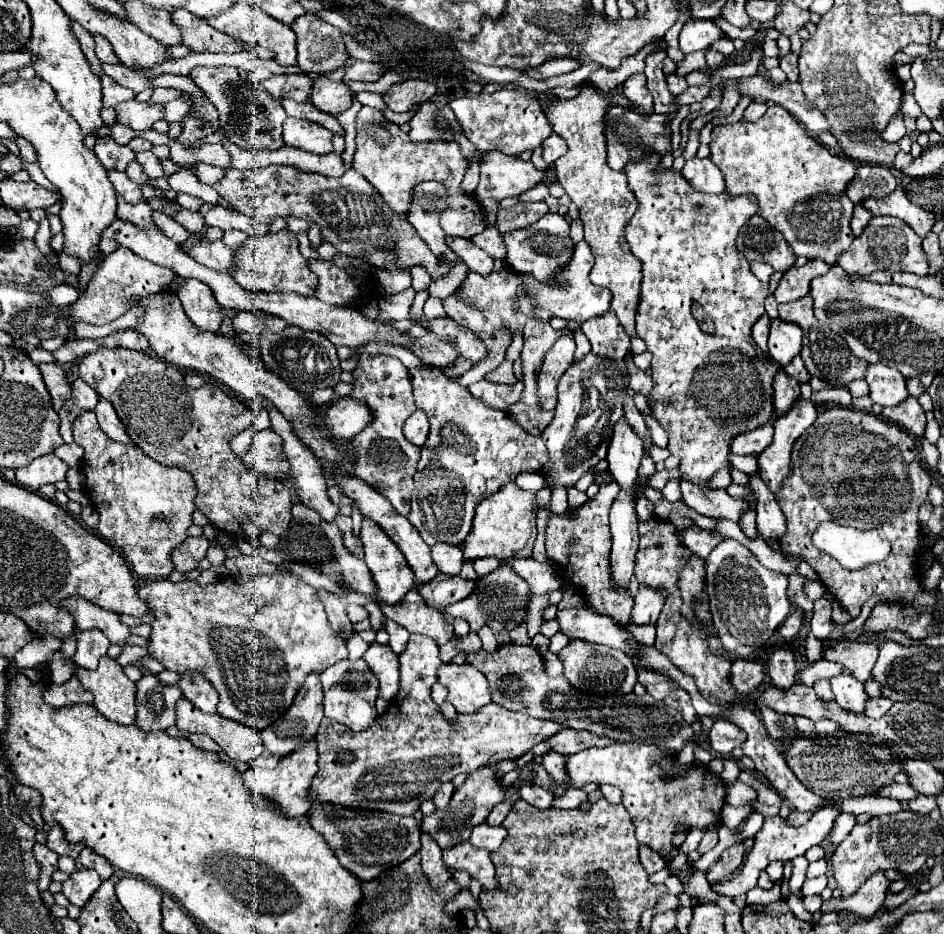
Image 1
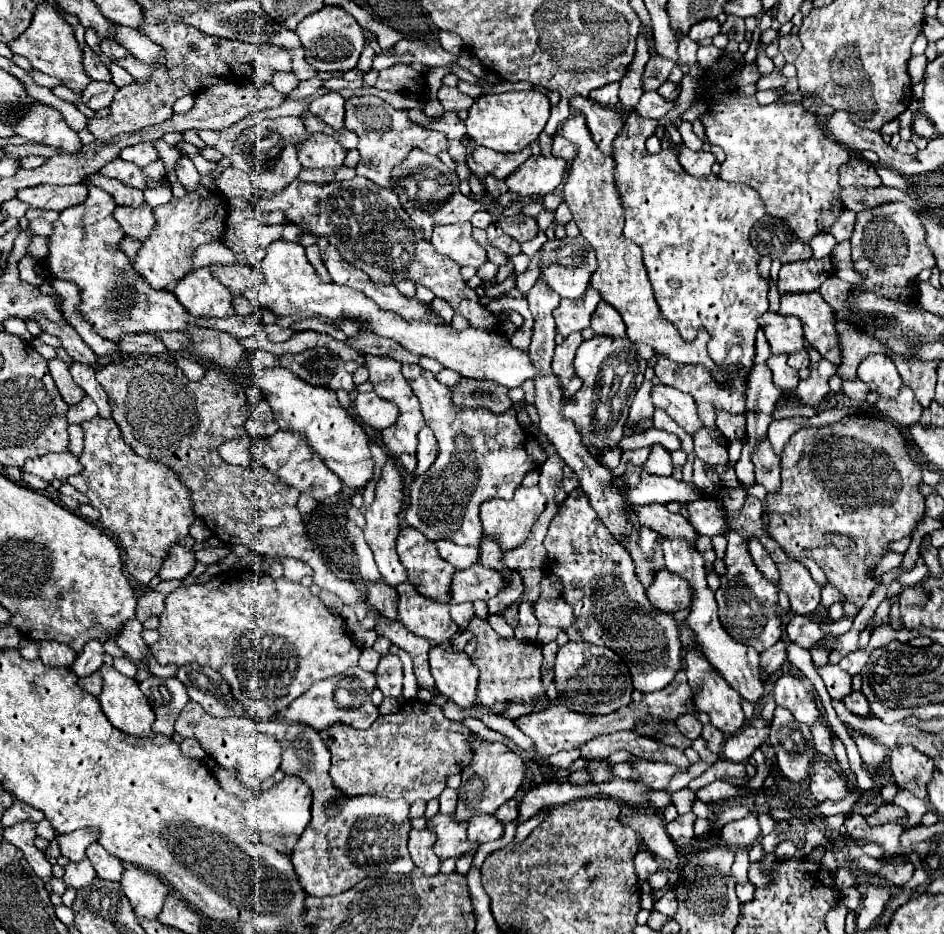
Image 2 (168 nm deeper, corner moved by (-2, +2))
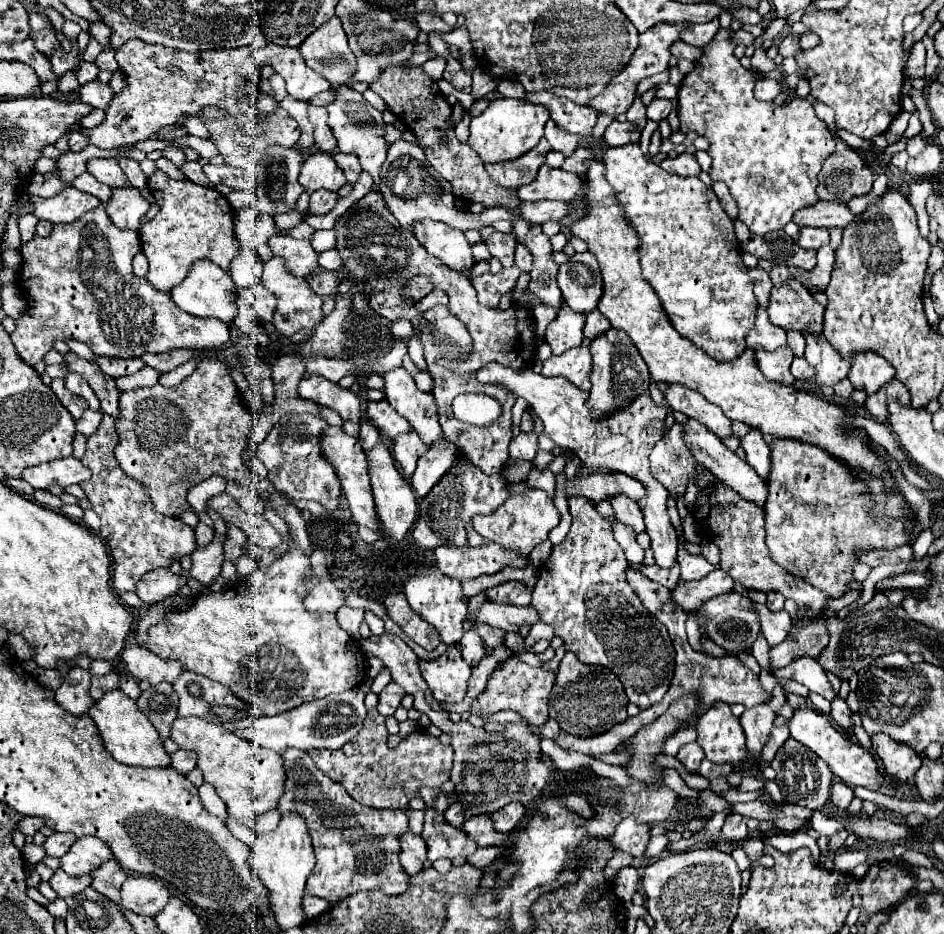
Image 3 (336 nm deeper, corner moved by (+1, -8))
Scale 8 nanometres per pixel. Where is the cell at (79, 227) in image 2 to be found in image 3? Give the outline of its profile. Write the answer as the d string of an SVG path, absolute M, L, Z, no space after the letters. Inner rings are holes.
M97 206L71 224L55 224L49 238L33 238L21 246L23 270L21 290L29 302L29 310L15 322L17 328L11 340L17 354L35 366L51 350L53 340L75 338L85 342L99 356L113 358L137 358L145 352L167 352L177 348L223 348L231 340L231 330L225 322L213 318L197 318L175 306L169 294L155 290L145 278L139 278L131 270L131 258L141 250L139 234L123 232L109 220L105 206Z

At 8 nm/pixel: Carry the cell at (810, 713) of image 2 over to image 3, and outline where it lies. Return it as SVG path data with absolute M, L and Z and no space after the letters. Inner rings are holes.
M797 708L793 712L793 716L789 718L789 722L787 722L787 728L789 728L791 736L797 742L811 748L819 758L823 758L829 764L831 772L837 778L841 778L845 784L849 784L849 786L865 786L865 788L871 788L871 790L879 790L879 792L883 792L887 796L893 796L893 790L891 790L893 780L881 776L875 758L865 748L861 748L859 744L855 744L849 738L841 736L837 732L837 728L829 722L827 716L821 716L815 710L809 710L809 708Z

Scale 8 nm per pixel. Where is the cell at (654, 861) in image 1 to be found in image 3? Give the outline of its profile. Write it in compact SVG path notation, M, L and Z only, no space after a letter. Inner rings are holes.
M625 866L619 870L619 876L615 880L615 890L623 902L631 902L633 894L639 890L639 886L641 886L641 870L639 868Z

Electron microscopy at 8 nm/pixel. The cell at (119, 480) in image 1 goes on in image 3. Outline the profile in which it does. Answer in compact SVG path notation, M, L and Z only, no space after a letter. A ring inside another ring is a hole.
M103 414L103 420L97 428L97 432L93 436L87 438L87 452L85 456L81 458L81 462L91 470L91 480L83 482L81 488L83 492L87 494L87 500L91 502L91 508L99 514L101 518L101 530L99 530L99 536L101 540L109 546L109 552L111 552L111 558L113 558L113 586L123 592L135 592L137 588L137 582L149 572L149 570L155 570L159 566L171 566L171 562L179 560L181 556L185 554L191 554L197 546L195 546L195 532L193 528L189 528L187 524L183 524L177 516L165 516L165 514L159 514L155 512L155 506L151 502L151 496L147 492L147 488L141 484L141 482L135 482L131 476L127 476L123 472L123 468L117 464L115 460L115 446L117 446L117 432L115 432L115 418L109 416L109 414Z

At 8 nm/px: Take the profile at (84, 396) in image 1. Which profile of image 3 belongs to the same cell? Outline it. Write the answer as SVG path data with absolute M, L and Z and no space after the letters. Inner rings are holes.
M85 410L85 414L75 422L75 428L77 432L81 432L83 436L91 436L97 426L101 422L101 412L93 412L93 410Z

